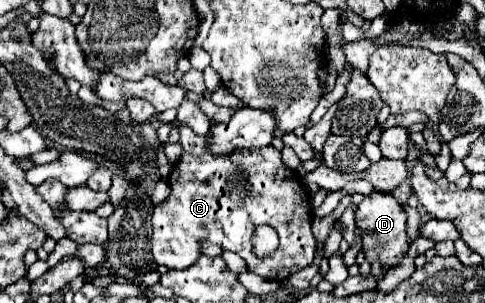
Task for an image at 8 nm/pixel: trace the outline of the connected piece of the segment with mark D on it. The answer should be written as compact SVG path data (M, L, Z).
M373 192L369 196L365 196L365 200L357 206L355 212L355 220L359 230L363 232L361 236L361 246L365 252L365 258L369 262L377 260L381 262L381 268L387 272L395 266L401 264L401 260L407 256L409 250L409 242L407 242L407 232L405 232L405 210L403 206L391 196L391 194L383 194L383 192Z

